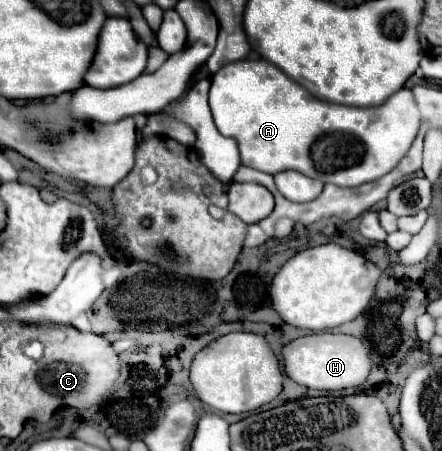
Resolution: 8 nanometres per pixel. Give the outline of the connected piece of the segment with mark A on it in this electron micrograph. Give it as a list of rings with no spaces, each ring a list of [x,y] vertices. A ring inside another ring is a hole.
[[[265,59],[229,63],[211,81],[209,105],[217,129],[225,137],[237,139],[243,165],[269,175],[295,169],[323,183],[357,187],[393,171],[421,125],[411,89],[397,91],[379,107],[333,105],[315,99]]]

